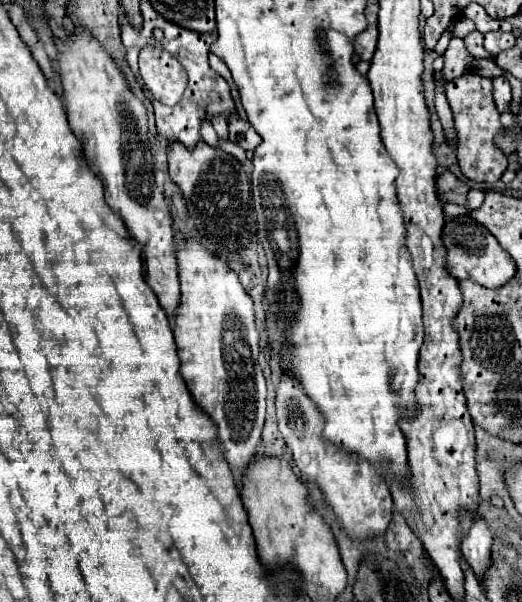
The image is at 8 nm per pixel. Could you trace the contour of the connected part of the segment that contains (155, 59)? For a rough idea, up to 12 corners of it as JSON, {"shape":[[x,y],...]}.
{"shape":[[163,47],[139,53],[147,91],[175,105],[187,87],[185,69]]}

